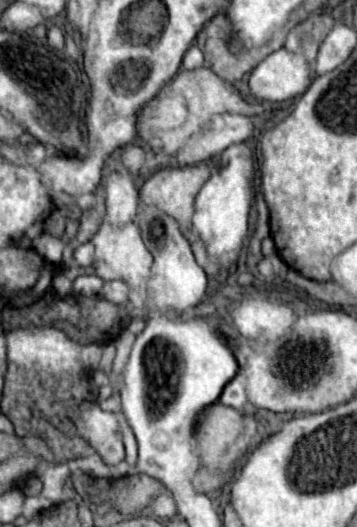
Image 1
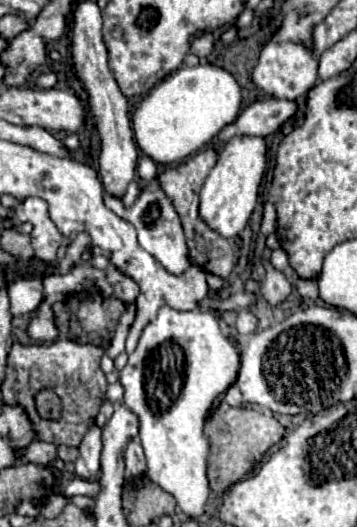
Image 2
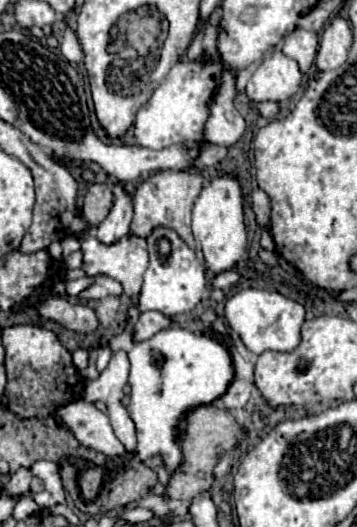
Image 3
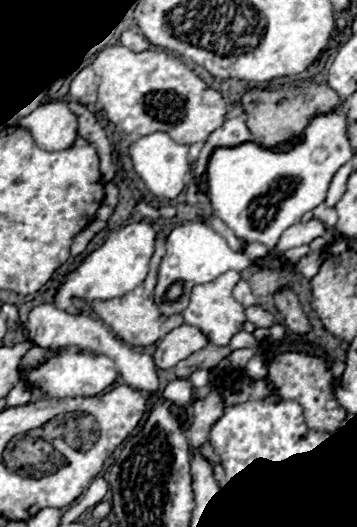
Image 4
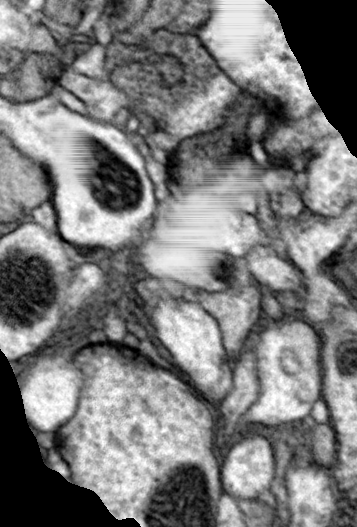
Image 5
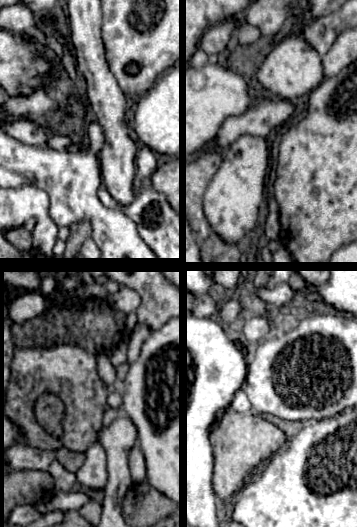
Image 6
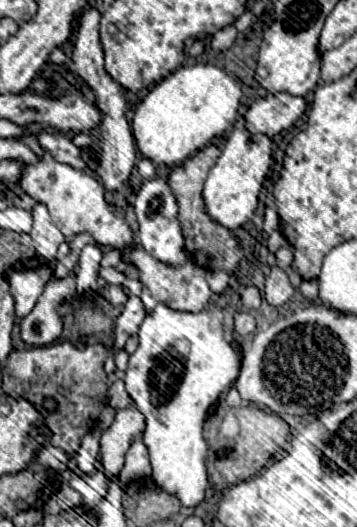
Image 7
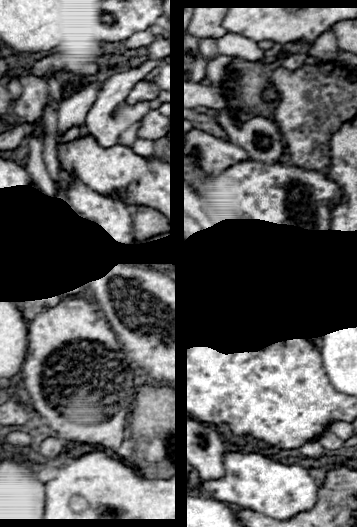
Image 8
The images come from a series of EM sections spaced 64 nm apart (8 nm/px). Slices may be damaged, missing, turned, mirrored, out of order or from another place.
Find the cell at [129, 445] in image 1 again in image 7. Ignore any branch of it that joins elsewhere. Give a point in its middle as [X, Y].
[137, 467]

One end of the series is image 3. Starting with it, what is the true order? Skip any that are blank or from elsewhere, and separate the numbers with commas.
3, 4, 1, 5, 6, 2, 7, 8

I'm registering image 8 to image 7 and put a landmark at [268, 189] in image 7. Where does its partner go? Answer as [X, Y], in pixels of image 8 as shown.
[281, 458]

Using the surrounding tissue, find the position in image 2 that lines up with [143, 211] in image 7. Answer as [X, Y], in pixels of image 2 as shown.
[143, 211]

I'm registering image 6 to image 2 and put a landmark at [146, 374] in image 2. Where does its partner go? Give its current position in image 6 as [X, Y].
[150, 382]

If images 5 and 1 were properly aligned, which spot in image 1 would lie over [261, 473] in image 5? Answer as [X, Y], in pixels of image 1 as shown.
[277, 61]

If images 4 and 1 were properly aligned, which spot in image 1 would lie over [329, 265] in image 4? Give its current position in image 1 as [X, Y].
[73, 371]

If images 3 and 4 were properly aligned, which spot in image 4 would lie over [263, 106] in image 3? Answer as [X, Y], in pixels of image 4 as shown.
[6, 311]

